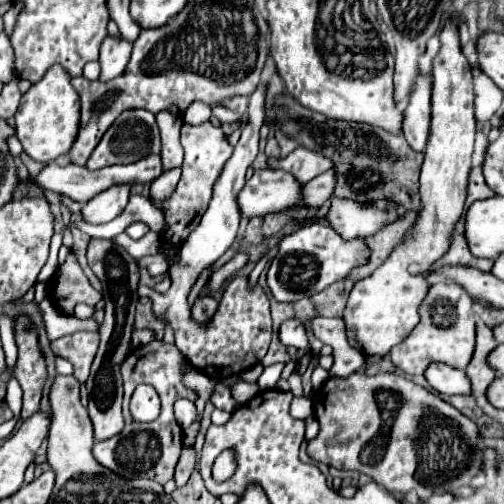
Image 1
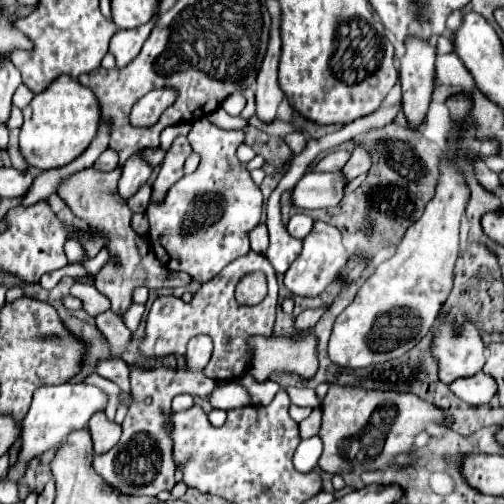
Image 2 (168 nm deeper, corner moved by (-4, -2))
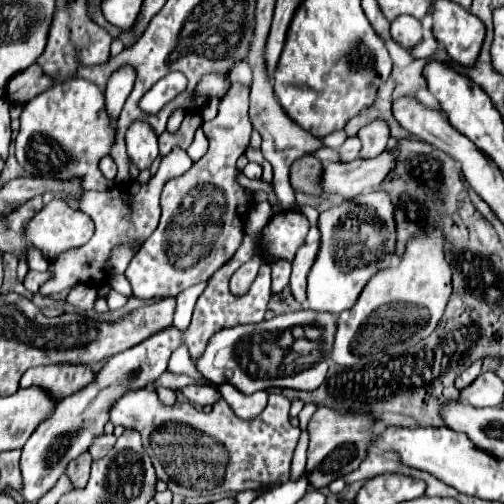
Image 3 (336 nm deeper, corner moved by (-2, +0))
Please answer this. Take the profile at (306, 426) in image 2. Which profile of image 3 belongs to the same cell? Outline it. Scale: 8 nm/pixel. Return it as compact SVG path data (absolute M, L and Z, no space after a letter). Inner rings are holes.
M304 431L304 433L300 435L298 447L296 447L296 451L294 451L294 459L292 459L292 475L290 475L290 481L296 481L298 477L302 477L304 467L306 467L306 449L308 449L308 433Z

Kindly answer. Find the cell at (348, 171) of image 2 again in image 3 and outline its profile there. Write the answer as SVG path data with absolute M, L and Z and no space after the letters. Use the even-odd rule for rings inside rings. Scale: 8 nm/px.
M374 119L368 125L364 125L360 131L360 141L362 141L362 151L360 157L376 157L386 149L388 137L390 137L390 127L384 119Z

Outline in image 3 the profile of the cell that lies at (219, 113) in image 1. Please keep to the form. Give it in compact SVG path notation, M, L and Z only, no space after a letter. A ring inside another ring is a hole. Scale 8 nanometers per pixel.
M340 130L319 139L325 147L338 149L345 142L347 136L344 130Z

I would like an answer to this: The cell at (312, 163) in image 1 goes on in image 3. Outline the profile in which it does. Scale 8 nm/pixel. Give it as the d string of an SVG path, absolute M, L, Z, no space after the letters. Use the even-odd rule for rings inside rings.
M358 135L348 137L346 143L340 147L340 157L342 157L342 161L354 161L354 159L358 157L358 153L360 153L360 147L362 147L362 143L360 143Z

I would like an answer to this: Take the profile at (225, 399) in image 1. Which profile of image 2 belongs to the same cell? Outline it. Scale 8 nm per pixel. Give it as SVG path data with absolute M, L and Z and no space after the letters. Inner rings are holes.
M198 335L190 339L188 351L184 355L184 367L150 367L144 369L140 365L134 365L130 369L130 383L132 383L132 405L128 409L128 415L122 423L122 437L120 441L102 455L94 457L94 469L102 479L114 489L120 489L128 495L158 495L164 489L172 489L176 479L176 463L174 463L174 441L170 437L172 425L168 421L172 409L170 403L176 395L188 393L198 395L204 401L210 401L212 391L218 387L218 381L204 375L204 367L212 353L212 341L206 335ZM152 397L152 403L146 405L144 399Z

